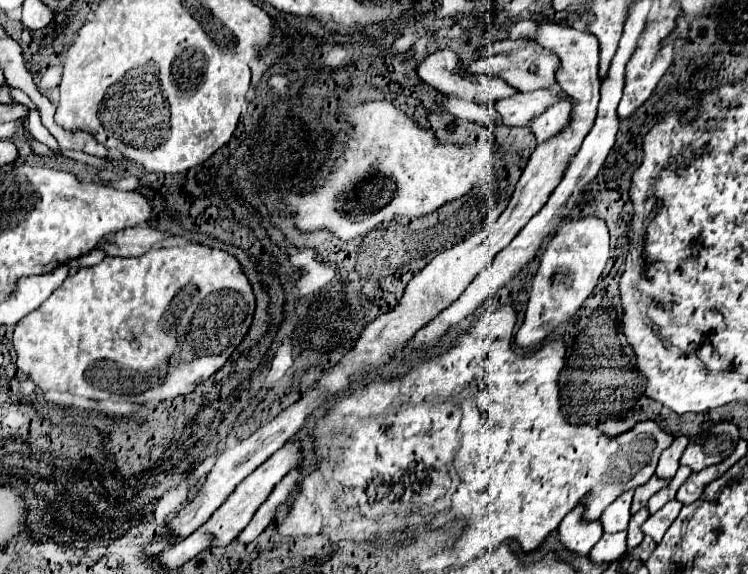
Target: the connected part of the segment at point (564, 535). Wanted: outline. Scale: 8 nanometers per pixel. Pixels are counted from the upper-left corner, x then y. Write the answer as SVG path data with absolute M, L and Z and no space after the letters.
M583 505L575 507L569 515L565 515L561 525L557 527L557 539L561 547L579 557L587 555L603 535L599 521L583 523L581 513L583 513Z

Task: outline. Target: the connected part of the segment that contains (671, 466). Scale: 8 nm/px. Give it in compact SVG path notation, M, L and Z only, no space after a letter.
M675 437L673 443L661 453L659 463L657 463L657 471L655 471L655 475L657 475L659 479L671 479L671 477L677 473L679 455L685 451L687 443L689 443L687 437Z

